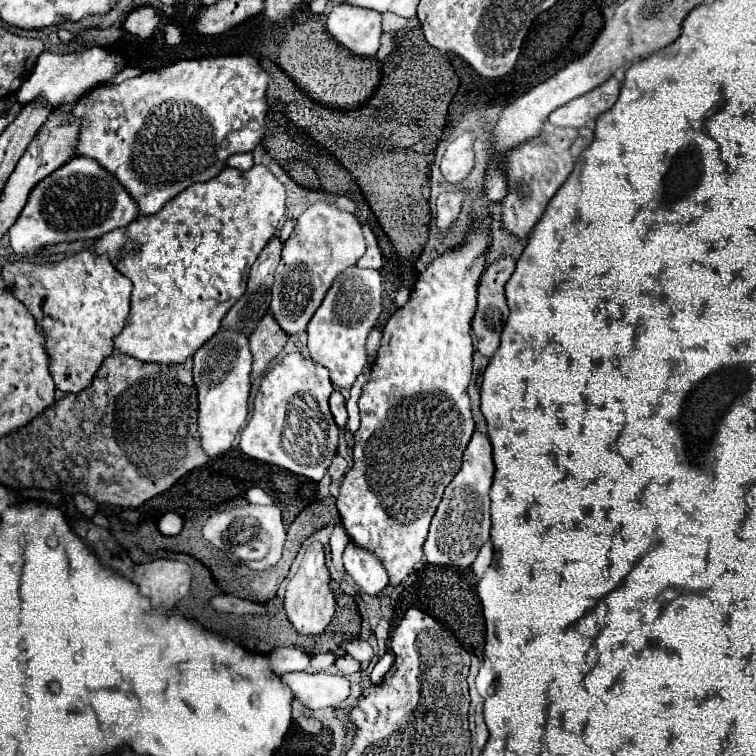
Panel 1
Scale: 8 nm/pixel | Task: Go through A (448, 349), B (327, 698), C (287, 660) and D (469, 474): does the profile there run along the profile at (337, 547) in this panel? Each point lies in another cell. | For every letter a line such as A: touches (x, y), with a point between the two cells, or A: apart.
A: touches (345, 529)
B: apart
C: apart
D: apart

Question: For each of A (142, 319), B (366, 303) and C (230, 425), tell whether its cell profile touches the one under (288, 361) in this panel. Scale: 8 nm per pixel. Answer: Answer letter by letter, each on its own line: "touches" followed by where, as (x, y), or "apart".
A: apart
B: touches (324, 367)
C: touches (242, 426)

